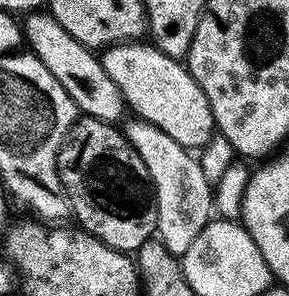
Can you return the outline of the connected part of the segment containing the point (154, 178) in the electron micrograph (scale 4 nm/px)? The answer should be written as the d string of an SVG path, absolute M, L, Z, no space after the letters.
M131 119L125 121L122 131L148 169L157 202L155 233L175 257L181 257L212 218L214 209L211 179L204 175L201 161L186 147L173 140L172 136L142 119Z

